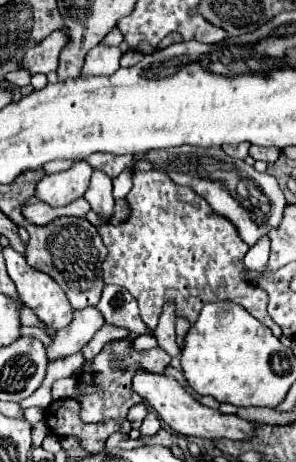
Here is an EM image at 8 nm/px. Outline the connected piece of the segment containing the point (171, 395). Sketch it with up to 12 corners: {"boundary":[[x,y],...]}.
{"boundary":[[141,367],[133,391],[177,433],[249,439],[253,425]]}

